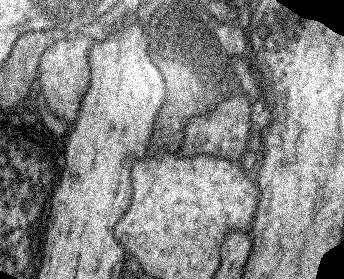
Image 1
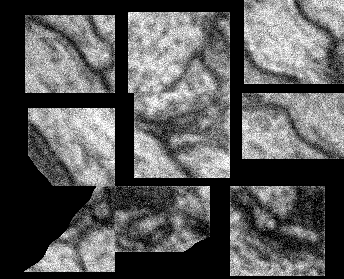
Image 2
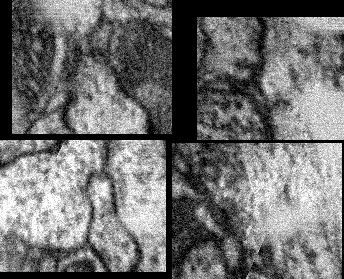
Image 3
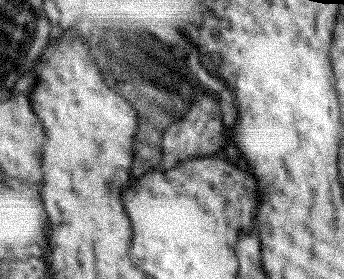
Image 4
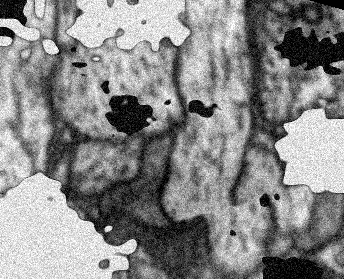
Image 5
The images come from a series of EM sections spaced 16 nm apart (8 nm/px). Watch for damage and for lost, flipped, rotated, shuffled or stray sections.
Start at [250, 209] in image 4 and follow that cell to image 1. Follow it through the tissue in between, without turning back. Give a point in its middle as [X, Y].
[182, 208]

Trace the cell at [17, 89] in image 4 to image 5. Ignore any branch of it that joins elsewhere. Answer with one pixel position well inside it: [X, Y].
[279, 245]

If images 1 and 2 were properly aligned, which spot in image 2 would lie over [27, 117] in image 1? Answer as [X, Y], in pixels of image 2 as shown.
[205, 123]

